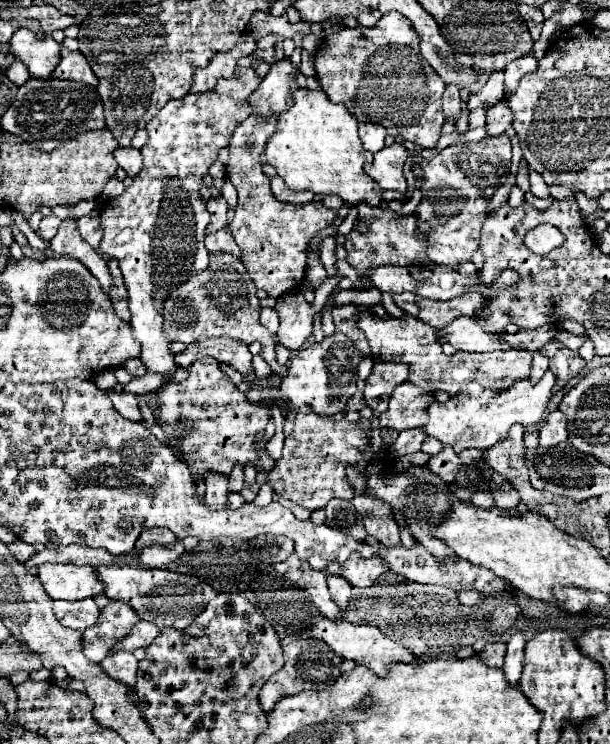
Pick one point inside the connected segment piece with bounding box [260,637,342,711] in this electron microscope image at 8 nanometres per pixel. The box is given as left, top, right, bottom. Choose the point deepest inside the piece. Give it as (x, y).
(310, 664)

